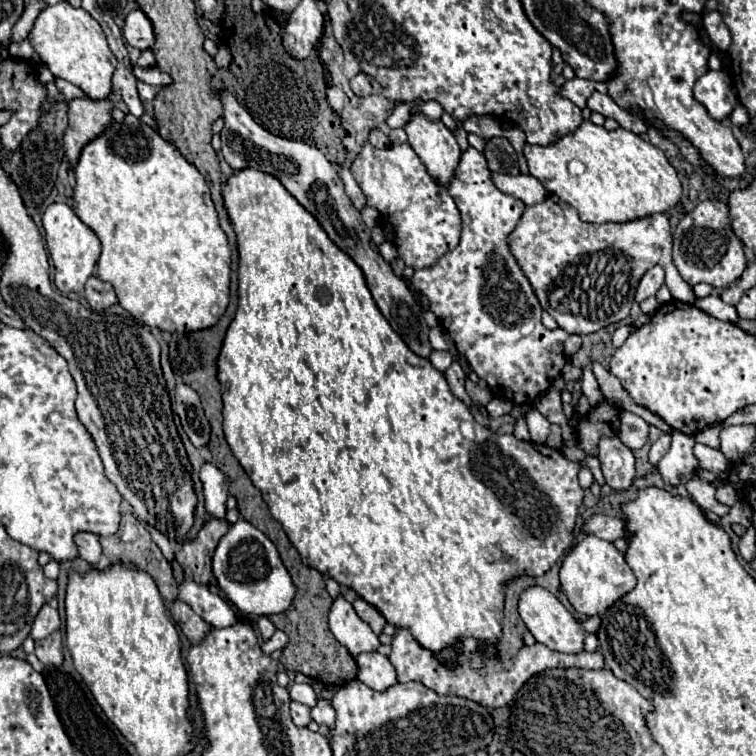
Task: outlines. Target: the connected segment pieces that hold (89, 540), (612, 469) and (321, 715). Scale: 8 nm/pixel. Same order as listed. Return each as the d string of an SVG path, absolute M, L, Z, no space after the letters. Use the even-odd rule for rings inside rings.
M80 532L80 534L76 534L74 542L76 542L76 548L78 548L80 558L84 558L88 564L96 566L98 560L100 560L100 554L102 554L98 536L92 534L92 532Z
M618 436L600 438L598 458L600 458L600 466L610 488L624 490L632 484L632 478L636 476L634 454L628 446L620 442Z
M330 695L330 709L319 709L314 707L311 710L312 719L319 725L325 728L332 729L335 722L335 711L332 707L332 696Z

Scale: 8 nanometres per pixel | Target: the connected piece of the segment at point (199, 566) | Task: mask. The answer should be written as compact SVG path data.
M210 518L208 524L200 530L198 538L182 546L182 550L176 554L176 562L184 568L186 578L192 578L204 586L216 582L212 574L212 550L216 550L216 542L220 542L226 530L226 520Z

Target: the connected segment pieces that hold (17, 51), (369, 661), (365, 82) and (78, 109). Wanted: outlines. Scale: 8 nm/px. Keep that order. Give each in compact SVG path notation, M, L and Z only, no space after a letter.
M28 40L20 42L20 44L10 44L10 54L16 56L16 58L24 58L24 60L30 60L32 54L34 54L34 48L30 46Z
M374 650L368 654L358 654L356 664L358 664L358 678L370 688L384 690L396 684L396 672L388 656Z
M360 72L358 76L354 76L354 78L350 80L350 88L352 88L352 92L354 92L356 96L370 96L370 94L372 94L370 80L368 80L368 76L366 76L364 72Z
M84 96L72 98L68 102L68 128L64 134L64 150L72 168L76 166L84 144L102 134L104 128L112 122L112 108L114 104L110 98L92 100Z

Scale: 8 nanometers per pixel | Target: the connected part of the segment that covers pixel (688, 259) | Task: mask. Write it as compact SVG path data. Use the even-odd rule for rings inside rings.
M704 200L692 212L684 214L674 230L674 264L682 280L690 286L708 282L714 288L726 288L742 276L746 268L746 256L742 242L730 228L728 206L724 202Z

